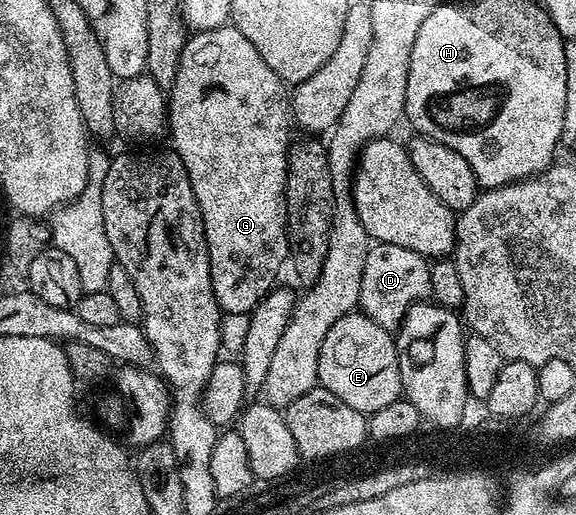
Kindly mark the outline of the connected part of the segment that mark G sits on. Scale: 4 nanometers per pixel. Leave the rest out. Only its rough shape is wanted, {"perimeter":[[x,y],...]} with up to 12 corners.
{"perimeter":[[233,25],[192,33],[169,139],[220,311],[287,252],[288,87]]}

